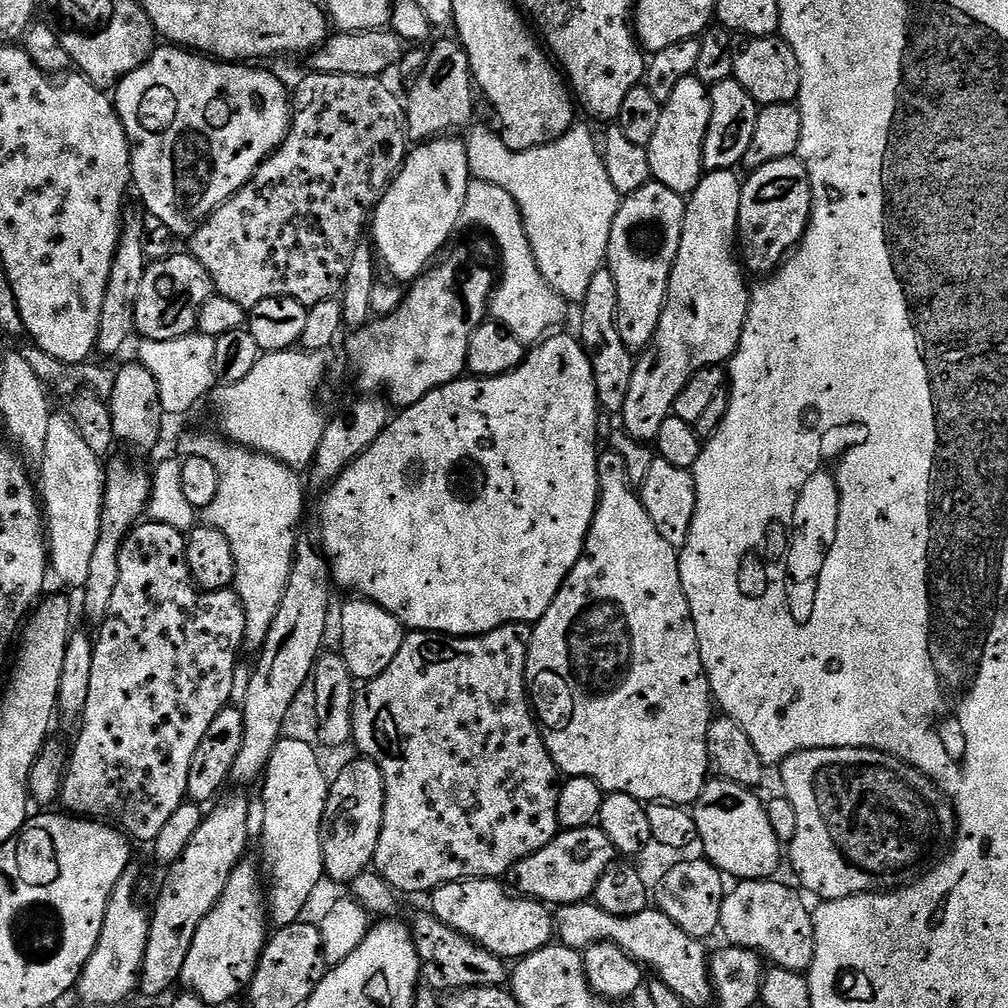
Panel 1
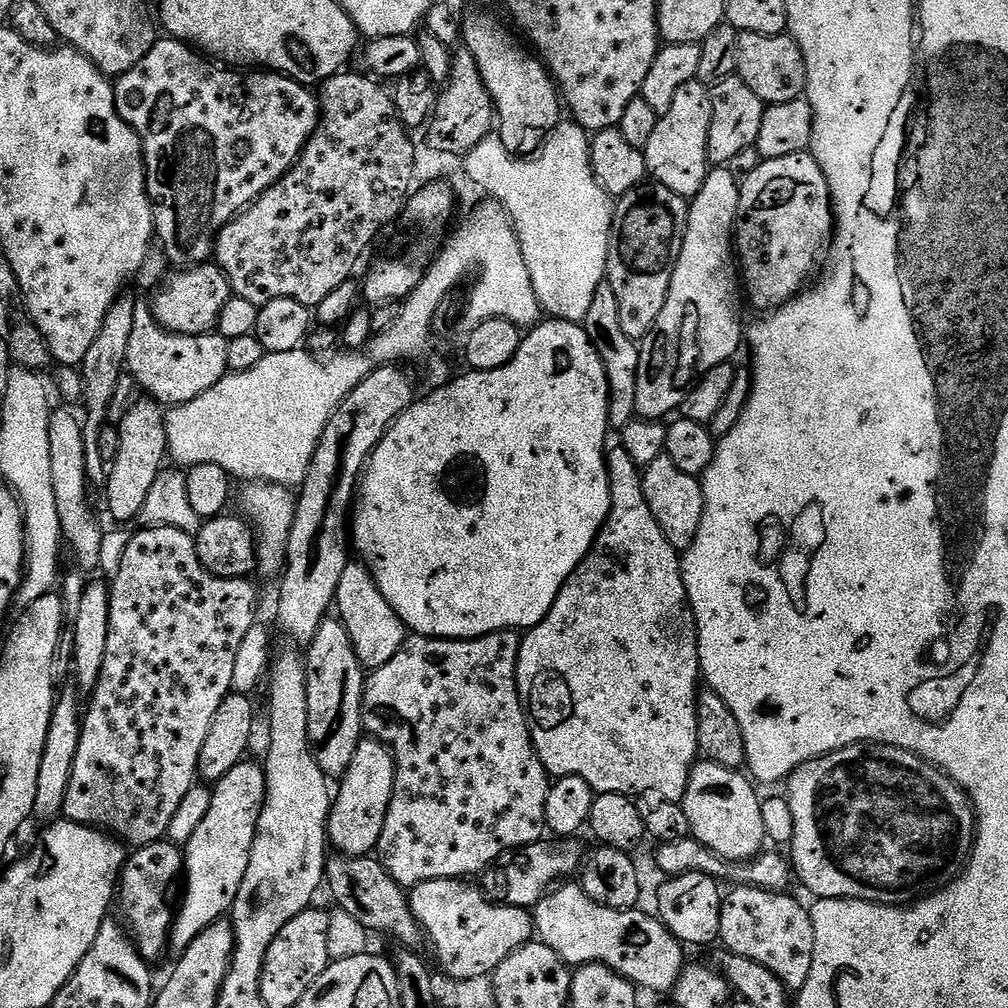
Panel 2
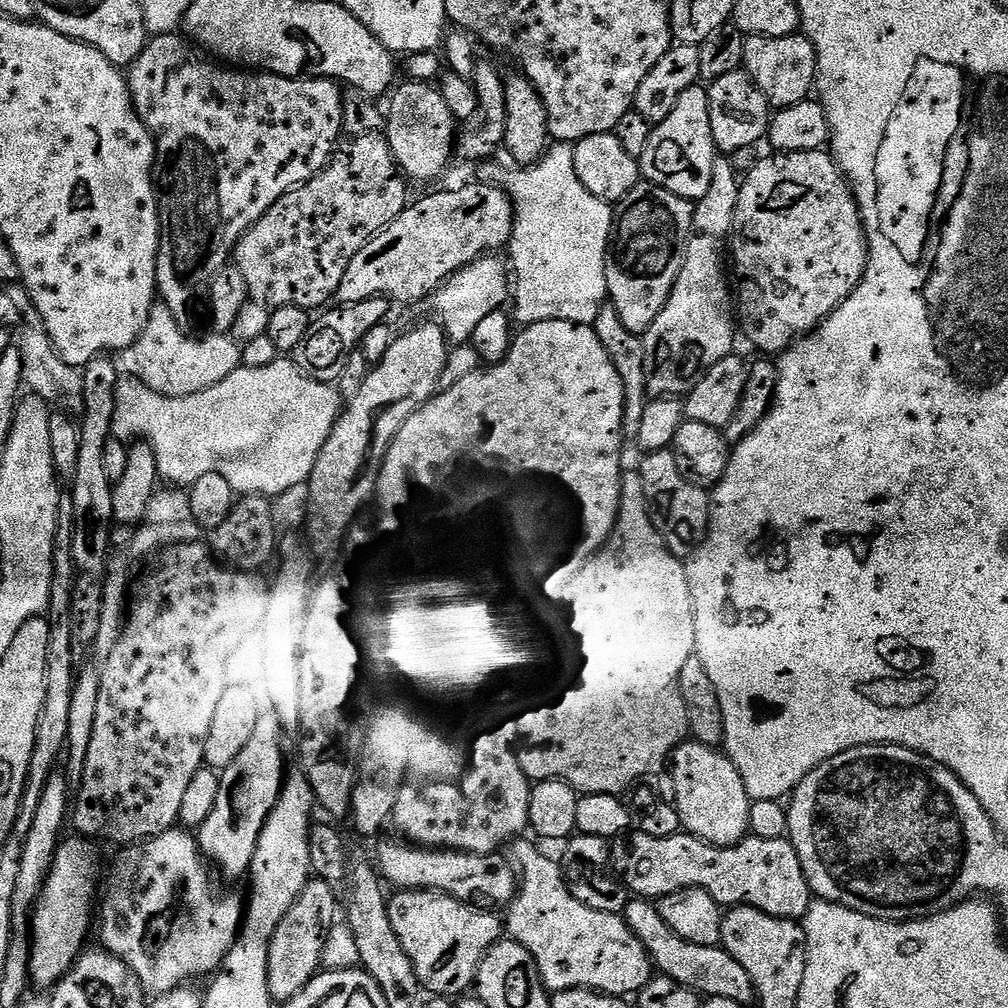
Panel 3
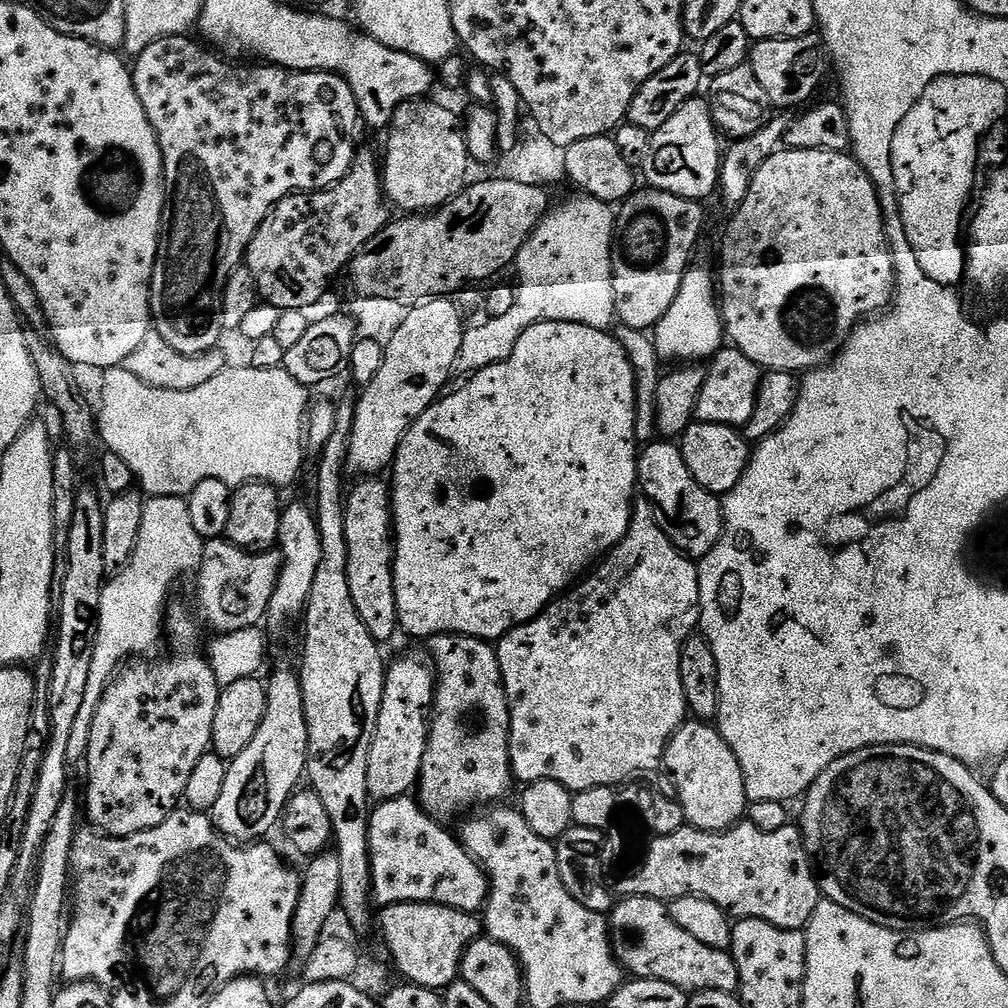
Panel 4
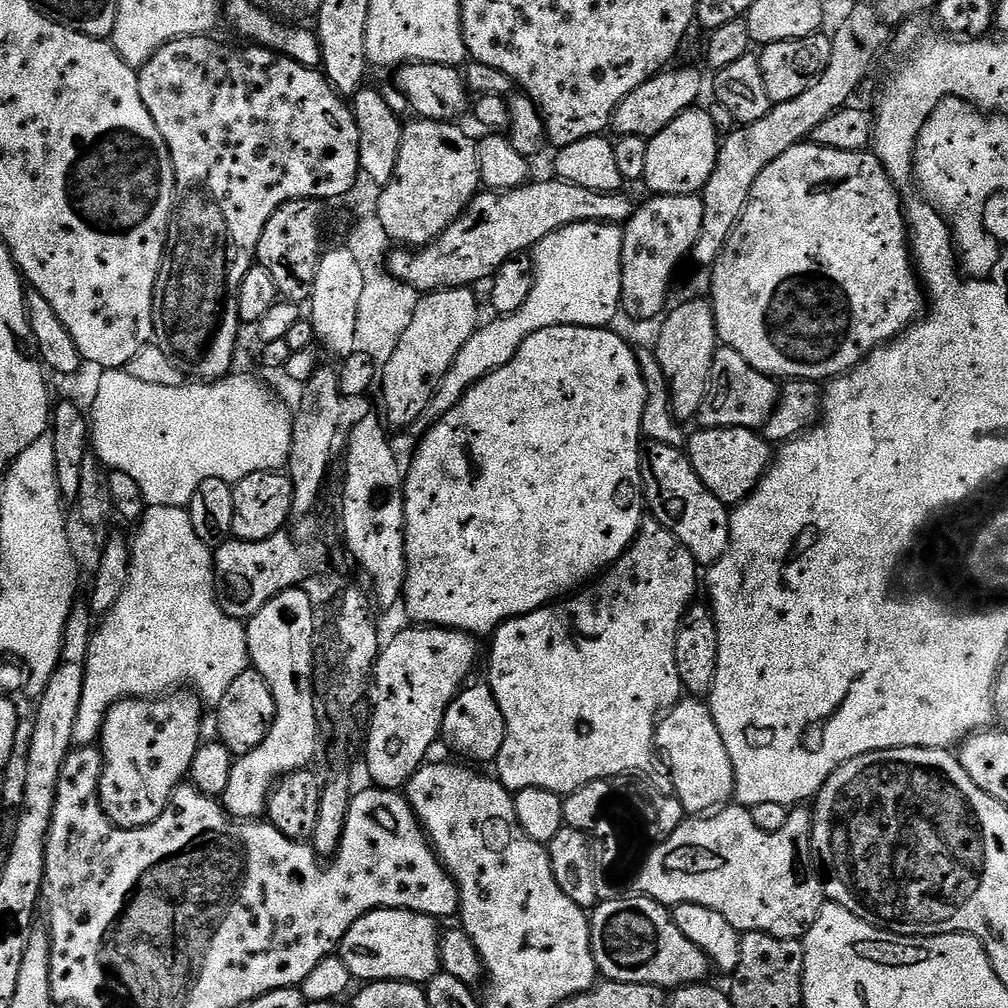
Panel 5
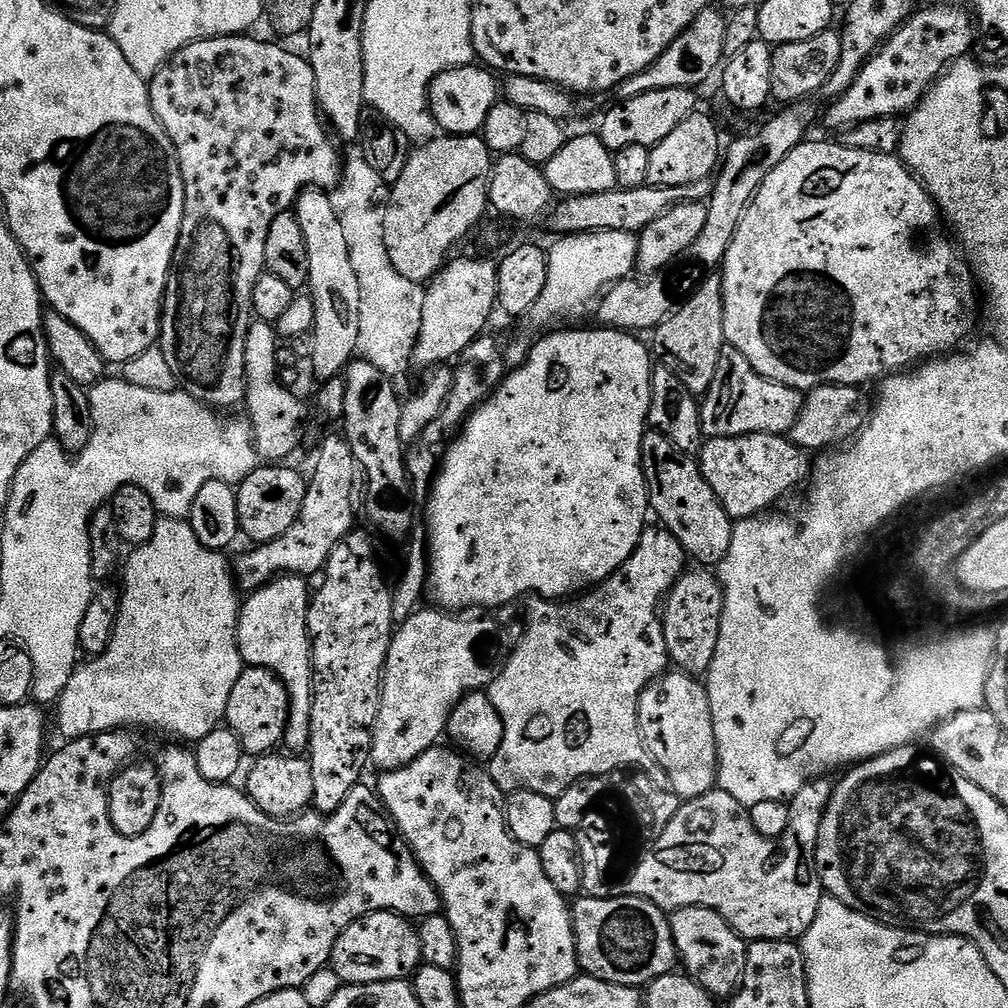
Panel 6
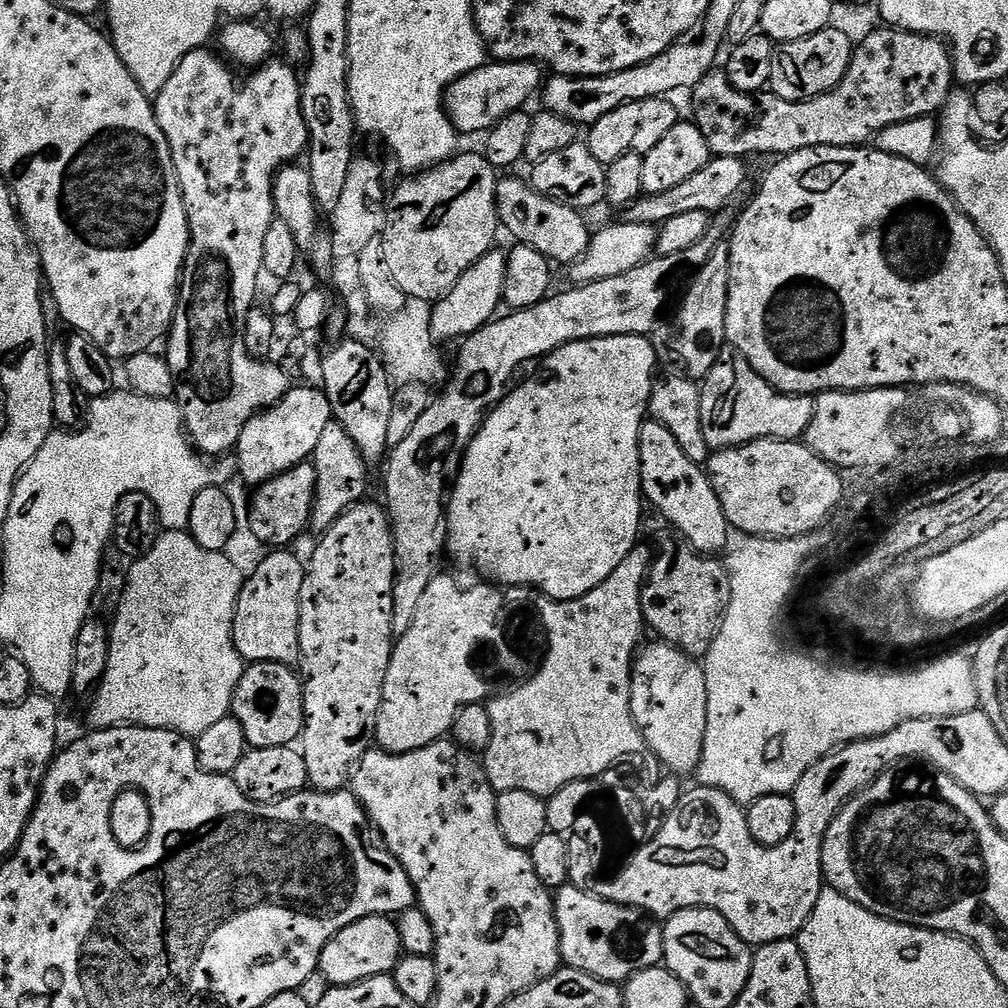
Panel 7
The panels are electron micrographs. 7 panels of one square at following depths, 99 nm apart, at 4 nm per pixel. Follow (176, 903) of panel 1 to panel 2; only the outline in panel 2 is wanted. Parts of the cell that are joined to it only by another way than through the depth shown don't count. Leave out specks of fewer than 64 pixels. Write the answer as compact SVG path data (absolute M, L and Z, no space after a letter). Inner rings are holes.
M248 763L234 766L226 778L215 781L210 810L198 825L198 830L194 830L194 838L183 845L182 899L170 933L173 953L187 950L190 942L194 942L206 926L231 913L234 898L238 898L238 886L242 886L242 878L246 878L246 866L250 866L250 850L254 846L254 834L266 790L263 767L259 763Z

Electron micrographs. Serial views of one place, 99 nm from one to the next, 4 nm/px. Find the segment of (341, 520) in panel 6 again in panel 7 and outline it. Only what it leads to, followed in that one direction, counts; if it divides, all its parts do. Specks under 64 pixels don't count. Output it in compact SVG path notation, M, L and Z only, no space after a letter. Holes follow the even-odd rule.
M335 422L326 426L322 430L322 435L318 441L318 446L314 446L310 463L316 471L316 497L312 507L311 531L316 534L323 534L346 510L350 510L356 504L365 499L368 492L368 468L369 461L354 446L354 438L346 434L346 430L341 424Z

